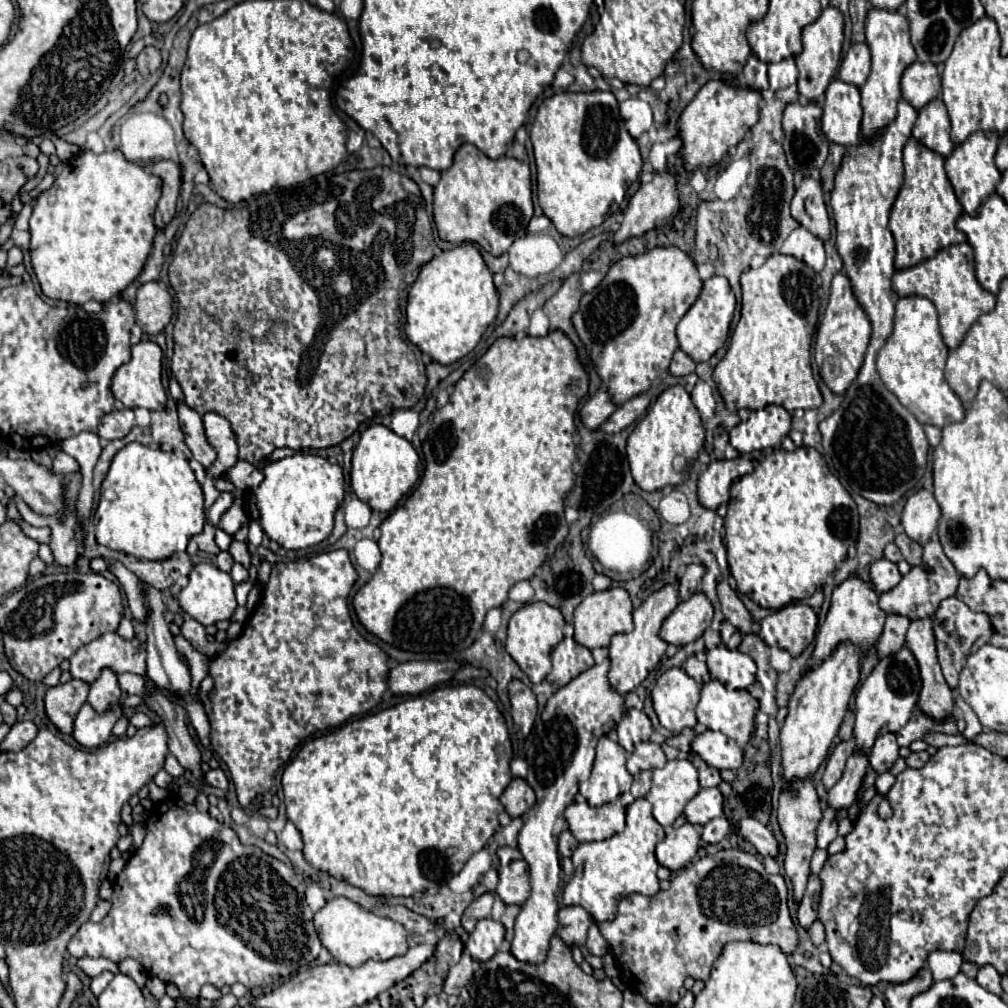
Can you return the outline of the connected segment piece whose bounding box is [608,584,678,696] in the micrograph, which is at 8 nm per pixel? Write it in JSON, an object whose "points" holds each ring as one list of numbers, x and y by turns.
{"points":[[668,584,668,586,660,588,658,592,654,592,648,600,644,600,640,604,640,608,636,608,632,612,634,630,630,634,616,634,610,640,610,646,608,646,608,658,610,658,608,682,618,694,626,696,628,692,636,690,646,680,646,676,656,668,660,658,664,656,668,644,664,640,660,640,658,632,660,632,662,622,668,618,668,614,672,614,672,610,676,606,678,606,678,586]]}

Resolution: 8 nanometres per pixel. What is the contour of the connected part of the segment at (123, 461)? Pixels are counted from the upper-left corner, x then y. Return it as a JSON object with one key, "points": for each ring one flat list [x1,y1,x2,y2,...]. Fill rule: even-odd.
{"points":[[138,442,126,444,114,456,110,470,102,482,102,498,94,516,98,520,95,527,98,544,144,560,164,560,174,552,184,552,188,540,200,534,206,524,202,488,192,468,188,466,188,460,176,456,174,452,162,452,160,448,148,448]]}

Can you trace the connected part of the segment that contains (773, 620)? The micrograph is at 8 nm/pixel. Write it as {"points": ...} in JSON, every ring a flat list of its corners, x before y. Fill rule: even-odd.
{"points":[[790,604,790,606,784,606,782,610,766,616,762,622,760,622,760,632,758,636,768,644,768,646,774,646,778,644,778,648,790,652,792,656,800,656,804,652,804,648,808,644,812,644,814,636,816,636,816,624,818,624,818,618,814,614,814,610,806,604]]}

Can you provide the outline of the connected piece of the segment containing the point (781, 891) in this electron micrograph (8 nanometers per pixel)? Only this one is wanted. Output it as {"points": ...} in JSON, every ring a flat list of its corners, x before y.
{"points":[[720,850,720,852,716,852,714,856,700,858,698,862,694,862,694,864,686,866,684,870,680,870,680,872,670,880,670,890,666,890,666,892,660,890,660,892,654,894,654,896,630,894,630,896,626,896,626,898,622,898,620,904,618,904,618,912,616,912,614,920,600,922,598,928,600,928,602,936,606,938,610,950,614,952,614,956,618,958,618,962,622,964,622,968,626,970,630,986,632,986,634,990,638,990,638,992,640,992,648,1002,652,1002,652,1004,662,1004,662,1002,676,1004,676,1002,680,1000,678,990,682,988,682,984,684,984,684,980,686,980,688,976,692,976,694,980,704,980,704,982,706,982,706,980,710,978,710,968,712,968,714,960,722,954,722,948,724,948,724,944,728,944,728,942,750,940,750,942,756,942,756,944,776,944,776,946,780,946,780,950,782,950,784,954,788,954,788,956,796,950,796,944,798,944,796,928,794,928,794,922,790,920,788,906,786,906,786,882,784,882,784,878,782,878,780,874,776,874,776,876,768,874,768,872,764,870,762,862,756,860,756,856,752,856,752,854,748,854,748,852,742,852,742,850]]}

